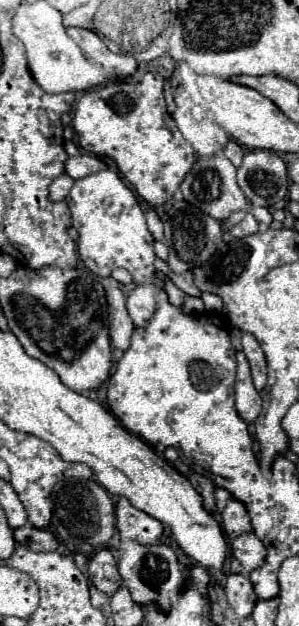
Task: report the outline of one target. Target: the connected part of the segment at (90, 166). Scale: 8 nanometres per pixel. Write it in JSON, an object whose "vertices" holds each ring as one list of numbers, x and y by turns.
{"vertices":[[78,154,78,156,72,156,72,158,66,160,66,166,64,166,66,174,70,178,74,178,74,180,84,178,88,174,94,174,94,172,98,172,102,168,104,168,104,162,98,156,94,156,94,154]]}

